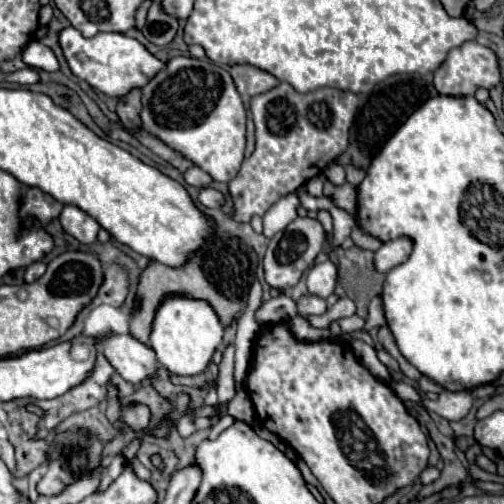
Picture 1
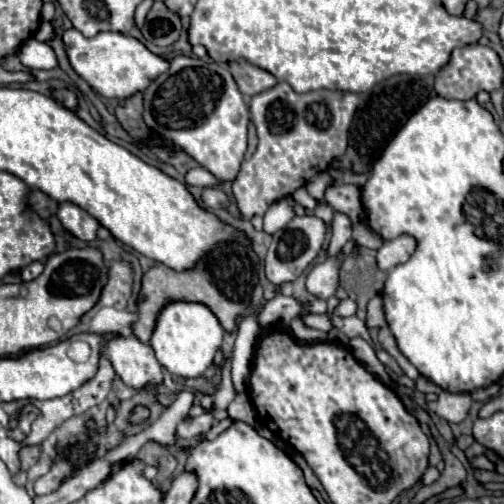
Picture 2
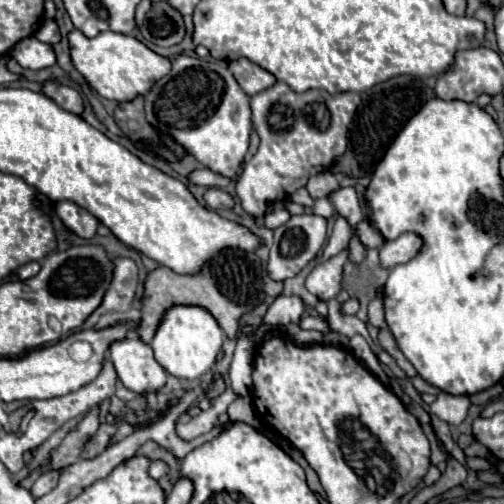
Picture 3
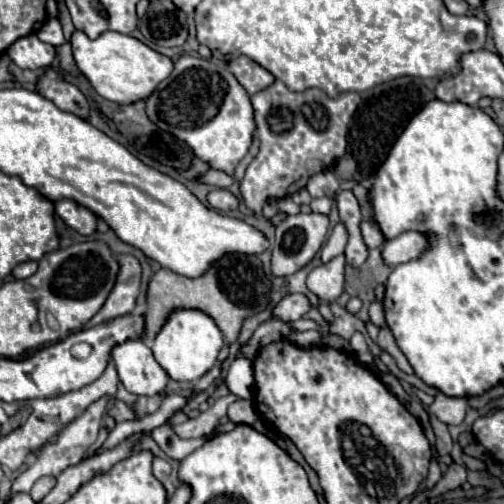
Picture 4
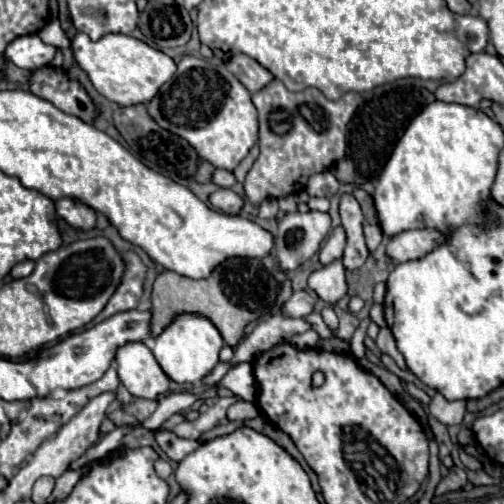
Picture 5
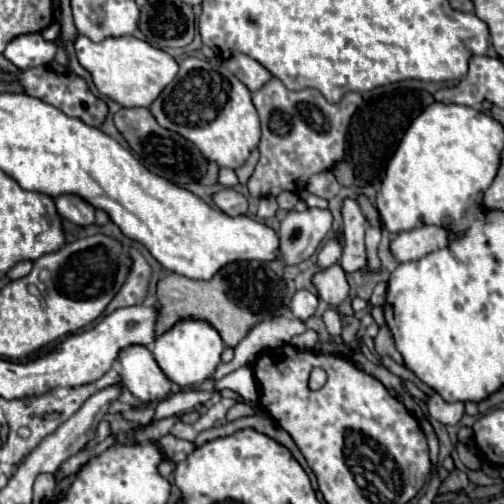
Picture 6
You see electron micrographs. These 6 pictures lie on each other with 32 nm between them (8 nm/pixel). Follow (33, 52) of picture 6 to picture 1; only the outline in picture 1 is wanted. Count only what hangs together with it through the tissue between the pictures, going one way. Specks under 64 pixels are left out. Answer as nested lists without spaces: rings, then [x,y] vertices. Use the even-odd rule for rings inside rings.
[[[36,40],[28,42],[28,46],[22,50],[22,58],[24,58],[24,62],[28,66],[38,68],[38,70],[48,70],[48,72],[60,70],[54,52],[48,46],[44,46],[44,44],[36,42]]]

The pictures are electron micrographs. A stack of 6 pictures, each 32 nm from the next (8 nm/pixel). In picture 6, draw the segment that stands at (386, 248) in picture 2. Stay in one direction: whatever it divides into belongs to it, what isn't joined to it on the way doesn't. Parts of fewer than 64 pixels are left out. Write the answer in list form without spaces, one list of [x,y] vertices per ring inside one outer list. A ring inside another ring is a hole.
[[[422,226],[416,230],[400,232],[392,242],[390,242],[390,252],[398,262],[410,262],[410,260],[420,260],[422,256],[444,248],[450,242],[452,234],[444,228],[438,226]]]

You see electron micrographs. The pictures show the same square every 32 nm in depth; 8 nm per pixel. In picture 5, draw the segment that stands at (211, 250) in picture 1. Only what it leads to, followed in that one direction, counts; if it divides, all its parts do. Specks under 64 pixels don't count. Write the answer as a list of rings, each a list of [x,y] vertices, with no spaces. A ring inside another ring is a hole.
[[[252,258],[224,260],[224,264],[218,264],[212,270],[212,274],[204,280],[192,280],[192,278],[176,274],[176,272],[164,270],[156,276],[156,280],[152,284],[152,296],[150,296],[150,300],[152,300],[152,306],[150,306],[152,338],[156,338],[172,322],[172,318],[176,314],[196,312],[214,322],[214,326],[220,330],[220,334],[228,346],[236,346],[242,338],[244,326],[274,308],[276,290],[278,290],[278,286],[276,286],[274,278],[270,280],[262,262],[252,260]]]

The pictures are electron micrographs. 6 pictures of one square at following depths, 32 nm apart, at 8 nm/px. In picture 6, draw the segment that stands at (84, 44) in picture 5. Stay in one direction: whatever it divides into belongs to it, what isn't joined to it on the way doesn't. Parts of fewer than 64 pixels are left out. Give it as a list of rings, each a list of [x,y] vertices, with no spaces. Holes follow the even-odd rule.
[[[80,34],[74,42],[74,48],[76,48],[78,62],[90,72],[98,92],[126,108],[130,106],[148,108],[156,100],[156,96],[162,92],[162,88],[168,82],[172,82],[172,78],[178,72],[178,64],[170,54],[134,36],[104,38],[102,42],[92,42],[88,36]]]

